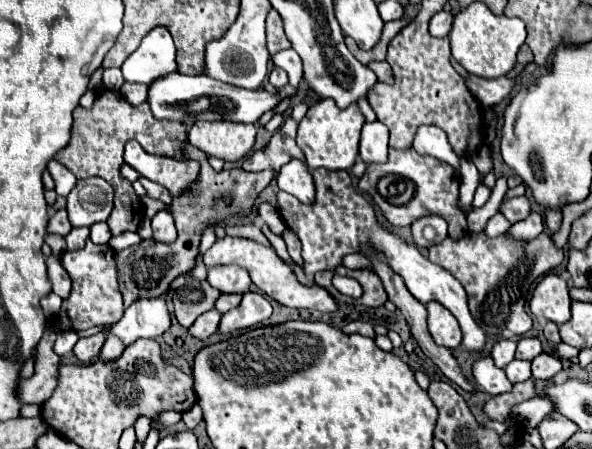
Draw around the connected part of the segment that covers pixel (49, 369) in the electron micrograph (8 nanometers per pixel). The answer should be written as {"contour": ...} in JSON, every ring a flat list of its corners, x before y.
{"contour":[[46,330,42,340,36,348,36,372,32,378,18,380,18,400,22,404,42,404,50,398,52,390,56,388,56,374,60,366,60,356,52,352,56,334]]}

